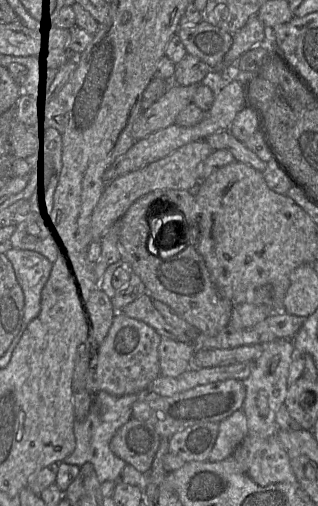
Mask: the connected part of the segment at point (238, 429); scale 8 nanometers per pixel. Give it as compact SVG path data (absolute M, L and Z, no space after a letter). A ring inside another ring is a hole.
M242 410L234 412L220 422L218 436L208 461L220 462L230 457L247 436L247 431L247 420Z

